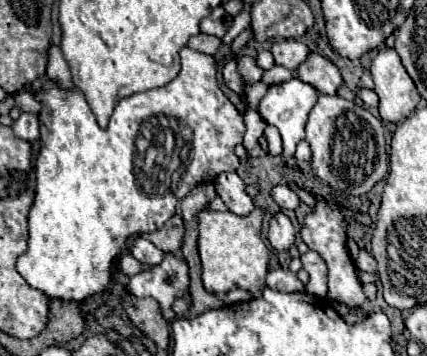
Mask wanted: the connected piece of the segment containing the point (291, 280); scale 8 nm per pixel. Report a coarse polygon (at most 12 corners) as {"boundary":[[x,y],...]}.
{"boundary":[[280,268],[268,274],[268,288],[302,292],[304,284],[292,270]]}

